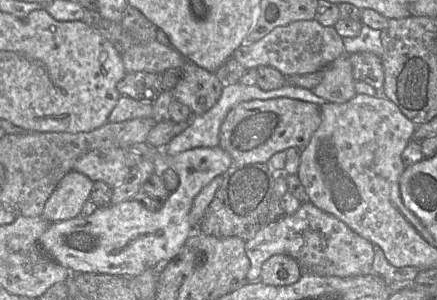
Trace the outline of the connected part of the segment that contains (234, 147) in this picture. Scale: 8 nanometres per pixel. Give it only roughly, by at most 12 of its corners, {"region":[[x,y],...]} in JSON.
{"region":[[251,100],[228,112],[219,146],[234,166],[306,148],[317,104]]}

